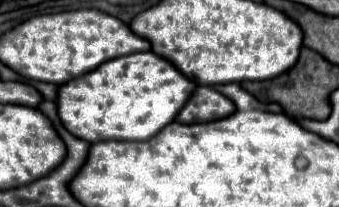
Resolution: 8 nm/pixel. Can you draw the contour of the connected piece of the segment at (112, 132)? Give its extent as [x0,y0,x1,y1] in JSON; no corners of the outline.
[57,51,197,143]

